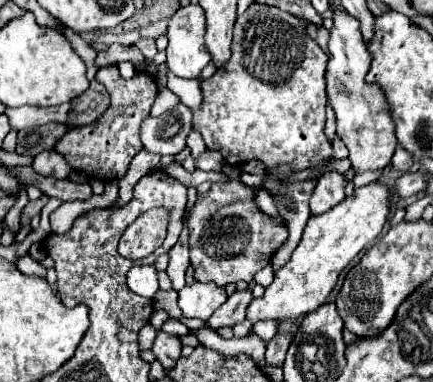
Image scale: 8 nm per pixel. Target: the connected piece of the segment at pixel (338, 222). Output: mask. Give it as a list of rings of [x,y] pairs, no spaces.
[[[370,183],[354,189],[350,197],[330,211],[312,215],[290,261],[274,275],[274,281],[270,287],[266,287],[264,295],[250,303],[246,319],[252,323],[260,319],[284,321],[288,317],[312,313],[324,305],[344,267],[362,251],[362,247],[380,235],[390,213],[390,195],[392,191],[386,185]]]

